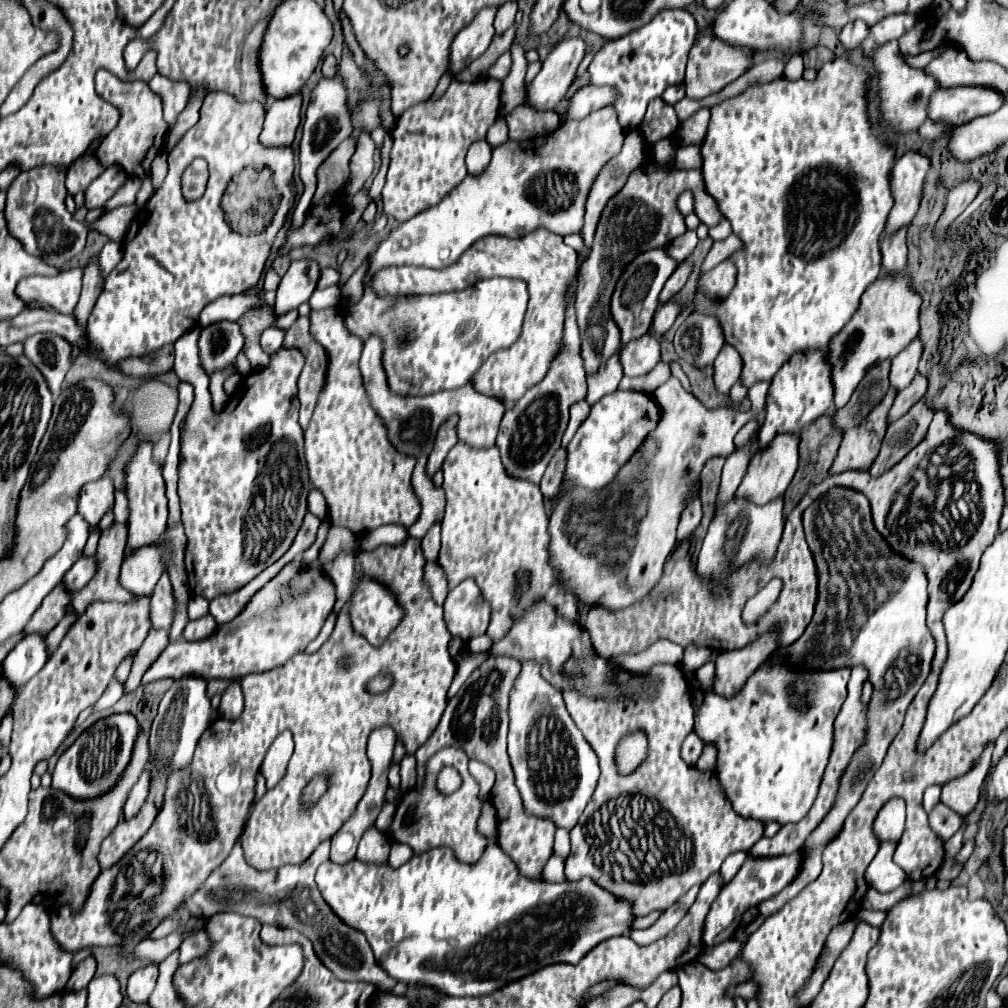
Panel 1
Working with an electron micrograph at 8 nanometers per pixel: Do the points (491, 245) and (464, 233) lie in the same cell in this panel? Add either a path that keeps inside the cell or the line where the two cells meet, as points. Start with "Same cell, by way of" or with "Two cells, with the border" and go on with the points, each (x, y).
Two cells, with the border (463, 254), (464, 252), (467, 252), (468, 248), (471, 248), (472, 244), (475, 244), (480, 238), (485, 238), (489, 235), (500, 235), (510, 238)

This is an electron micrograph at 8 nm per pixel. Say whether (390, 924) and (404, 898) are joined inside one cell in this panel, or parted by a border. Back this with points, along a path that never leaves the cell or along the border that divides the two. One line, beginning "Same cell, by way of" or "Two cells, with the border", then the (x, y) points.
Same cell, by way of (403, 913)

